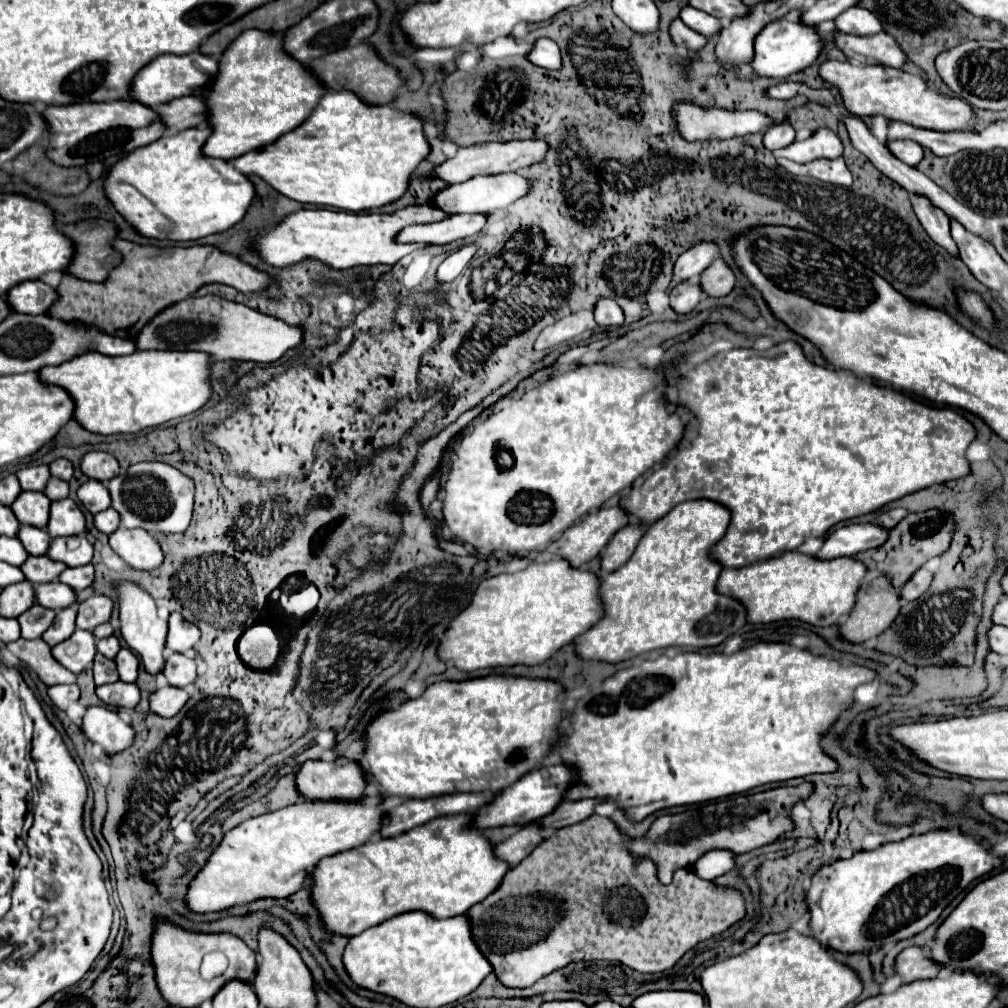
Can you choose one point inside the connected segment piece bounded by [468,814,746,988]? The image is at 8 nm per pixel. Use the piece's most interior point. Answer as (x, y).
(581, 895)

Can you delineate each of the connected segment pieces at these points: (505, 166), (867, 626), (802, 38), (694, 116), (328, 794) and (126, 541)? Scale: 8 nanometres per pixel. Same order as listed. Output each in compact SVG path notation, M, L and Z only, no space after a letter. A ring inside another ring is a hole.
M510 140L510 142L480 142L468 148L460 148L454 158L446 160L444 164L436 166L432 176L438 176L450 184L458 184L470 180L478 174L500 174L500 172L516 172L524 170L536 162L546 158L548 144L546 140Z
M872 576L864 578L860 592L858 592L858 600L854 610L850 612L850 616L840 624L840 634L850 640L850 642L866 642L872 640L876 636L880 636L886 628L890 628L890 624L894 624L894 620L900 614L900 590L896 590L892 586L892 580L888 576L878 576L872 580Z
M786 18L770 22L760 34L754 44L754 60L750 62L750 68L758 76L770 76L770 78L786 78L794 72L800 72L808 68L812 62L816 62L818 54L824 48L824 40L818 34L816 26L808 26L802 20L790 22Z
M678 100L678 102L674 102L672 108L674 108L672 110L674 126L686 142L728 140L728 138L736 138L736 136L764 132L770 126L774 126L774 118L770 118L768 114L762 114L758 110L728 110L728 108L716 108L716 106L704 108L704 106L690 102L690 100Z
M336 758L332 762L306 760L298 770L298 788L302 788L302 796L308 800L358 800L366 786L368 780L362 764L346 758Z
M118 528L110 534L110 546L134 570L156 570L164 562L160 544L146 530Z

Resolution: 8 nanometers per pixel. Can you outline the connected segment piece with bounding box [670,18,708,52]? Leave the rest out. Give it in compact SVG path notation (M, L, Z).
M680 18L674 20L674 24L670 26L670 36L674 40L674 44L682 50L692 50L692 52L698 52L706 46L708 38L704 38L702 34L694 32L692 28L688 28Z

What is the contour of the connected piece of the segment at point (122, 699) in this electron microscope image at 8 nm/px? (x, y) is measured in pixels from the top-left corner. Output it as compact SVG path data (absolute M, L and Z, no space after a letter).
M114 682L114 684L104 684L96 688L98 698L108 704L108 706L124 706L124 708L136 708L140 702L140 688L138 684L130 682Z

